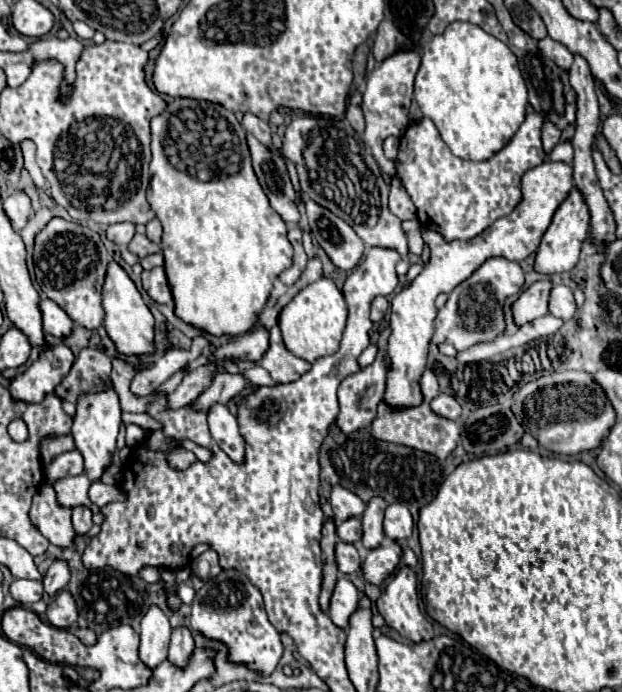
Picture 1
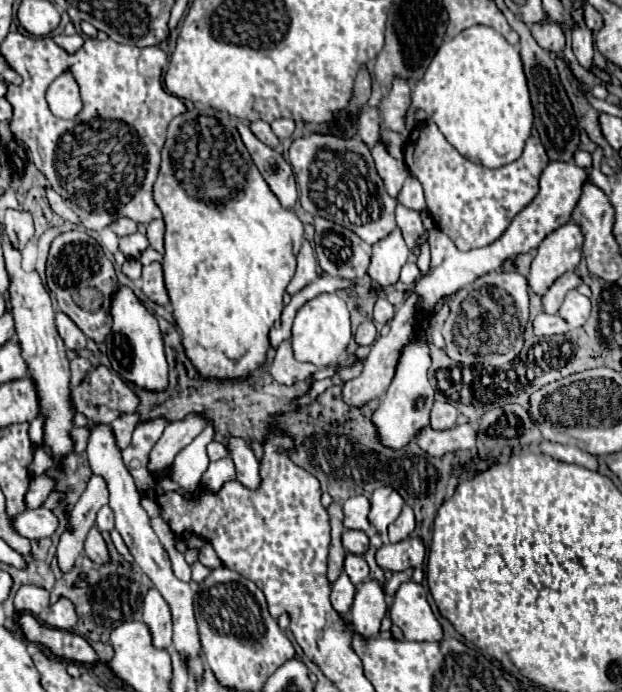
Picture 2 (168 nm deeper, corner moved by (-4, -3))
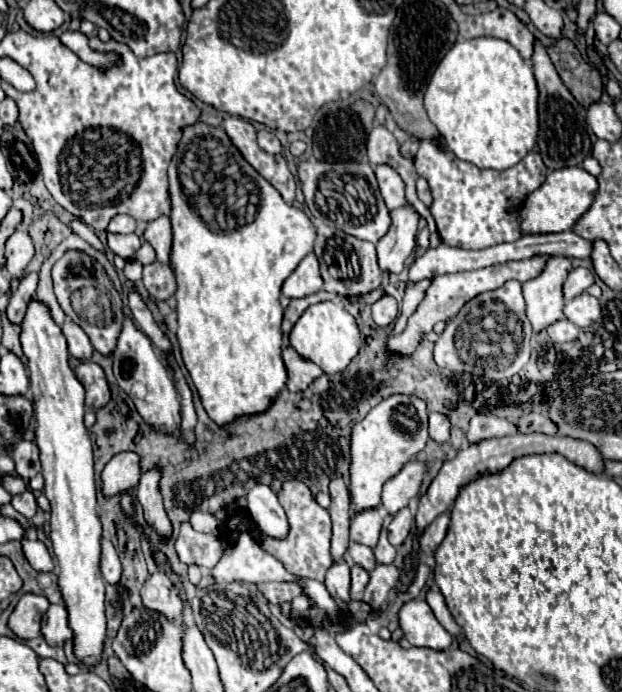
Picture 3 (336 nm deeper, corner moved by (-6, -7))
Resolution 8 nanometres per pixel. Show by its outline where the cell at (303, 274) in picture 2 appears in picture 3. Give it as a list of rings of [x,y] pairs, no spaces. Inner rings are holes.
[[[308,254],[298,268],[284,280],[282,294],[286,298],[304,298],[308,294],[316,294],[322,288],[322,278],[318,270],[318,260],[314,254]]]

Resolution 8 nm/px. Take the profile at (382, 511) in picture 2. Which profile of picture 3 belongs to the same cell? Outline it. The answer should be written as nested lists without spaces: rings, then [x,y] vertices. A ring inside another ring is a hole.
[[[420,460],[408,462],[394,478],[390,478],[384,484],[382,506],[390,514],[396,514],[400,508],[408,506],[408,502],[418,496],[426,472],[428,472],[426,462],[420,462]]]

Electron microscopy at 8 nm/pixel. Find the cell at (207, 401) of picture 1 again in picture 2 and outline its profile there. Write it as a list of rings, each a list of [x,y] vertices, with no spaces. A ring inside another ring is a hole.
[[[188,414],[182,420],[174,420],[166,426],[162,438],[156,442],[156,446],[150,452],[150,462],[148,470],[152,474],[168,474],[168,468],[174,460],[174,456],[188,446],[204,428],[206,428],[206,418],[202,414]]]

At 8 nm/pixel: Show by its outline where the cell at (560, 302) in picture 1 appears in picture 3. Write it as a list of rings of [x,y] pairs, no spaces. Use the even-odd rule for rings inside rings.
[[[584,292],[584,294],[576,296],[576,298],[572,298],[572,300],[566,302],[566,306],[564,306],[564,316],[566,316],[568,320],[572,320],[572,322],[574,322],[576,326],[580,326],[580,328],[586,328],[586,326],[590,326],[592,322],[596,322],[596,320],[600,318],[600,312],[602,312],[600,300],[594,298],[594,296],[590,296],[588,292]]]

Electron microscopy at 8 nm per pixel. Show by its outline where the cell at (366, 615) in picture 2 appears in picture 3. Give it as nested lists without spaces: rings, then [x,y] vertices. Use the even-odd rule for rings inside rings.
[[[378,564],[370,572],[370,582],[364,590],[364,602],[368,602],[374,612],[380,612],[388,604],[390,592],[396,588],[400,578],[400,570],[394,564]]]

